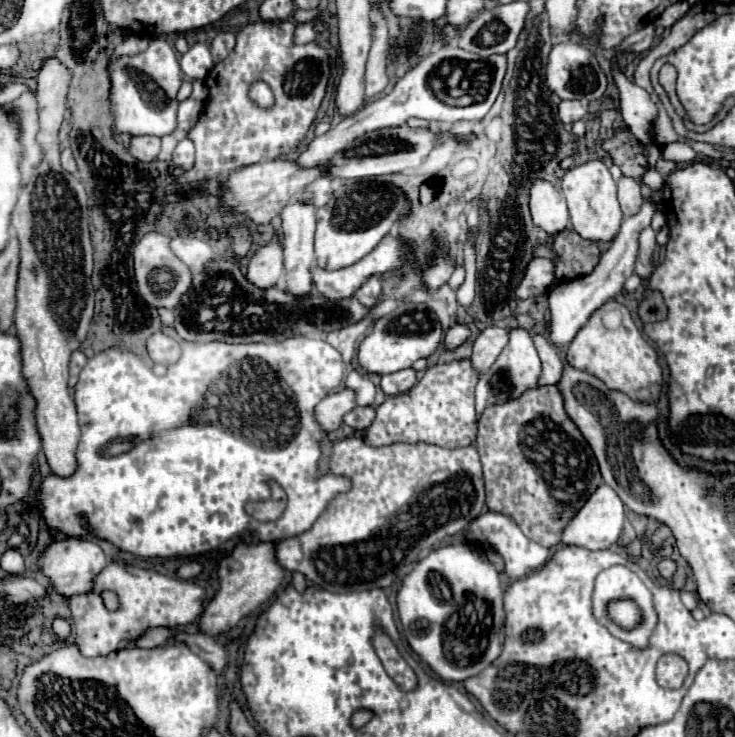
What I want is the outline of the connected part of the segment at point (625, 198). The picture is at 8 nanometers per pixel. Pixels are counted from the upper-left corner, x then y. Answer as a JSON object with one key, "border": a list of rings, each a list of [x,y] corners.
{"border":[[[620,178],[618,180],[618,200],[624,212],[624,218],[634,216],[640,206],[642,206],[642,194],[640,194],[640,184],[632,178]]]}

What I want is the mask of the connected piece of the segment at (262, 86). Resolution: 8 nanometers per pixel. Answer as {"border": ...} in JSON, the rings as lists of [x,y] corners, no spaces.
{"border":[[[256,82],[256,84],[252,84],[250,94],[252,94],[252,100],[254,100],[258,106],[264,106],[264,108],[272,106],[272,90],[268,88],[266,82]]]}

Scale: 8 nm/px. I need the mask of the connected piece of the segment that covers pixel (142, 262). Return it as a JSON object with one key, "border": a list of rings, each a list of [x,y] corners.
{"border":[[[148,232],[136,246],[132,252],[134,258],[134,278],[136,278],[136,286],[140,296],[144,298],[144,302],[148,306],[154,308],[168,308],[168,310],[176,310],[182,302],[182,296],[188,292],[190,284],[192,284],[192,272],[188,266],[184,266],[184,262],[180,262],[180,258],[170,250],[170,238],[158,232]]]}

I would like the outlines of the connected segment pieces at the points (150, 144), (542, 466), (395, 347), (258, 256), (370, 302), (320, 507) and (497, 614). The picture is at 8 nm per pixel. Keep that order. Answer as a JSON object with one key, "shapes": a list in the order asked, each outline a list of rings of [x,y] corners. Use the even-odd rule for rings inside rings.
{"shapes":[[[[134,136],[130,144],[130,154],[140,162],[154,162],[160,152],[160,138]]],[[[540,386],[536,390],[528,390],[528,394],[522,394],[518,400],[488,406],[480,416],[476,446],[484,466],[488,510],[512,516],[530,540],[546,548],[562,542],[560,536],[564,528],[602,482],[598,462],[584,436],[580,442],[580,430],[566,414],[558,386]]],[[[424,304],[398,306],[394,312],[374,322],[374,330],[364,338],[364,342],[358,348],[358,362],[368,372],[392,374],[410,368],[420,358],[432,356],[442,340],[444,340],[442,324],[430,308],[426,308]]],[[[274,236],[266,246],[258,248],[254,252],[254,256],[250,258],[250,264],[248,264],[246,278],[254,286],[266,290],[266,288],[272,288],[278,284],[278,278],[282,276],[282,272],[284,272],[282,244]]],[[[370,278],[354,296],[358,298],[358,302],[366,308],[370,306],[376,306],[378,300],[380,300],[380,292],[382,292],[382,282],[380,278]]],[[[294,336],[294,338],[286,338],[282,342],[248,342],[248,344],[226,344],[226,342],[206,342],[206,344],[198,344],[198,342],[186,342],[184,350],[182,350],[182,358],[168,368],[166,376],[156,376],[140,358],[136,358],[136,354],[124,354],[122,350],[104,350],[98,356],[90,358],[88,364],[84,366],[84,370],[80,372],[80,380],[74,388],[74,398],[76,398],[76,408],[78,408],[78,422],[80,422],[80,430],[82,430],[82,438],[78,444],[78,470],[72,478],[56,478],[56,474],[52,474],[50,478],[46,478],[42,482],[40,494],[38,494],[38,502],[42,504],[42,510],[34,510],[36,514],[44,514],[46,524],[52,530],[60,530],[64,534],[76,536],[80,534],[80,516],[84,516],[92,528],[92,532],[102,538],[108,540],[110,544],[114,544],[116,548],[142,556],[142,558],[174,558],[174,556],[196,556],[196,554],[204,554],[210,552],[214,548],[218,548],[220,544],[232,540],[234,536],[242,536],[246,532],[254,534],[260,538],[260,542],[278,542],[278,540],[286,540],[292,536],[298,536],[302,532],[306,532],[316,518],[326,510],[326,506],[330,504],[332,498],[336,498],[338,494],[344,494],[350,490],[352,482],[346,476],[338,476],[338,474],[324,474],[318,476],[318,460],[322,454],[322,442],[328,436],[328,432],[324,432],[320,428],[320,424],[314,418],[314,406],[328,396],[330,392],[334,392],[344,378],[344,368],[342,368],[342,356],[338,350],[334,350],[330,344],[322,342],[322,340],[308,340],[302,336]],[[274,480],[278,482],[286,496],[288,496],[288,506],[286,506],[286,514],[284,518],[276,520],[276,522],[258,522],[252,516],[246,514],[244,506],[246,502],[258,502],[258,500],[268,500],[270,498],[270,486],[268,482]]],[[[470,544],[444,546],[430,552],[420,560],[414,570],[402,580],[398,590],[398,614],[412,650],[426,662],[442,680],[464,682],[466,678],[478,676],[490,666],[502,652],[504,644],[504,608],[502,608],[502,586],[496,568],[484,554],[472,550]]]]}

